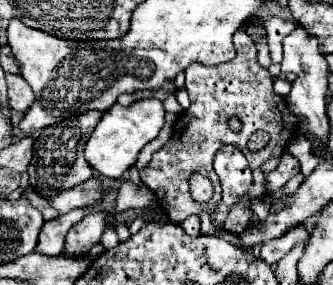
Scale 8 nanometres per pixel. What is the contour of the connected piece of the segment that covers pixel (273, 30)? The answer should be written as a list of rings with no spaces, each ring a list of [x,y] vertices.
[[[267,17],[263,19],[263,25],[267,29],[267,43],[269,43],[269,51],[271,51],[271,63],[279,63],[281,61],[281,41],[287,33],[291,33],[291,29],[297,29],[297,21],[285,21],[279,17]]]

